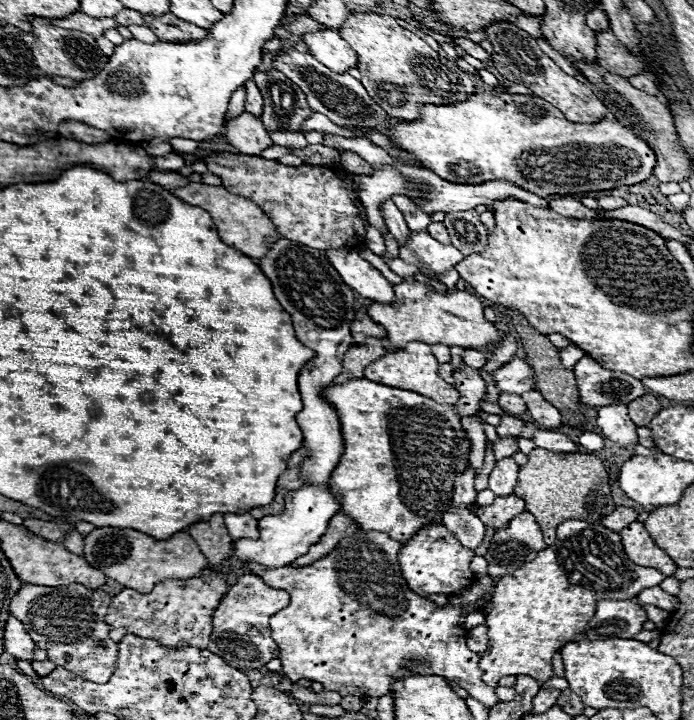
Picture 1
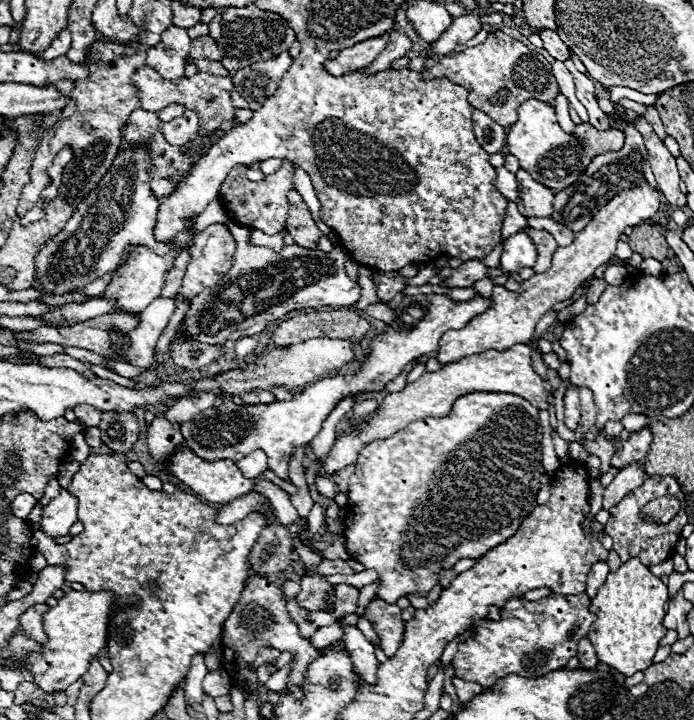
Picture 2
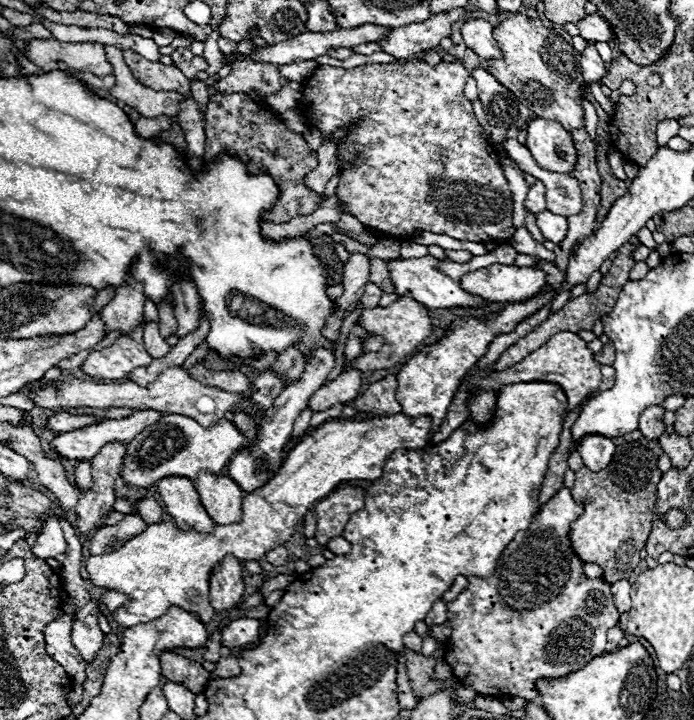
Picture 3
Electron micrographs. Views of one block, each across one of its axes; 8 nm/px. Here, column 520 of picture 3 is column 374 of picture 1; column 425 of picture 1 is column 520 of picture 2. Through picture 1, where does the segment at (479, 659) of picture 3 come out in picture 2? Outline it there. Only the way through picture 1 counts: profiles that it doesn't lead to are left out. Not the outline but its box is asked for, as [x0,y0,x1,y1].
[452,594,594,688]

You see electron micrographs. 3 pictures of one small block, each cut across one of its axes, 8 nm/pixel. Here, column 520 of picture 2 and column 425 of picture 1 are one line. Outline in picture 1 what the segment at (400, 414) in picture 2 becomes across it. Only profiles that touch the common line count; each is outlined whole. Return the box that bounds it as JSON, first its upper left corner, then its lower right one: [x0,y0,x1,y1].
[364,344,458,404]

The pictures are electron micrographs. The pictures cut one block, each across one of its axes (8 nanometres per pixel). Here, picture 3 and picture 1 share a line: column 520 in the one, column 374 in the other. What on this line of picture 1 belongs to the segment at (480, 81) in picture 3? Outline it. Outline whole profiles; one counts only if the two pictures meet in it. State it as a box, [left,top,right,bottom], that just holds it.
[272,48,400,130]

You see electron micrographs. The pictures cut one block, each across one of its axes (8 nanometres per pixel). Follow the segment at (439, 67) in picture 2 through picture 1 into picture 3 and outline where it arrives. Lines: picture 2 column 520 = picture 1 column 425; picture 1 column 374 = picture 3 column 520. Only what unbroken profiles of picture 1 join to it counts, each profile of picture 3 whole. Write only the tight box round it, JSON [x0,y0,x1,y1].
[486,8,584,130]

